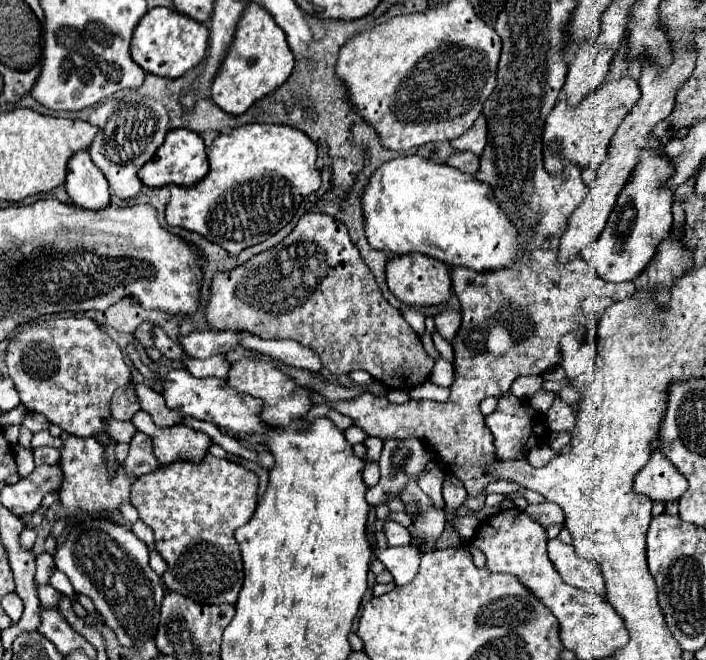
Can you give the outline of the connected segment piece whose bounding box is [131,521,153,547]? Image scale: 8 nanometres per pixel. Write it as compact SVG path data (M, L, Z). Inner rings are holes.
M137 521L137 523L133 523L133 533L147 545L147 547L153 547L153 531L145 525L145 523L141 523L141 521Z

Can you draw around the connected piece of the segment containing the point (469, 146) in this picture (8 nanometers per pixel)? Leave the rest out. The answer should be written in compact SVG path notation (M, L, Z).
M479 115L479 119L469 127L467 133L451 141L451 147L457 151L471 151L475 155L481 155L485 149L485 143L487 143L487 123L485 123L485 117Z

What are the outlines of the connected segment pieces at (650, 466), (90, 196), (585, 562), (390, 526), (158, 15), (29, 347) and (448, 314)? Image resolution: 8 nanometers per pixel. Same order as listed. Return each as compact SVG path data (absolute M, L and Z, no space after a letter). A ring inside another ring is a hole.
M657 447L647 465L637 473L633 489L651 497L651 501L677 501L687 491L687 479L671 467L671 461Z
M87 151L69 159L65 189L73 205L87 211L103 211L109 205L109 185Z
M559 539L547 541L547 553L565 583L605 597L605 579L597 563L577 555L573 545L565 545Z
M395 521L385 523L385 535L387 535L389 545L409 545L411 543L409 531L403 525L395 523Z
M155 7L149 9L139 21L131 41L131 55L133 61L147 73L155 73L159 77L181 77L205 59L207 41L209 31L203 23L197 23L173 9Z
M55 317L49 321L39 321L31 327L25 327L7 347L5 357L9 377L13 379L21 403L35 413L41 413L49 423L61 427L67 433L77 437L99 437L107 433L107 423L111 419L109 401L117 387L131 381L131 369L123 361L119 345L101 329L95 319L89 317Z
M445 311L445 313L441 313L441 315L435 317L437 333L439 333L445 341L449 341L449 343L453 343L455 335L457 335L457 331L459 331L459 323L461 323L461 315L459 315L457 311Z

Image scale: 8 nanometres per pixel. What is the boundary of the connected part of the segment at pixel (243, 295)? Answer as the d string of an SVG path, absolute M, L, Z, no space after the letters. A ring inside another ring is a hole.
M305 213L291 235L277 247L255 255L233 271L217 273L211 285L207 321L211 329L239 329L261 339L293 339L313 349L323 367L333 375L363 369L391 389L409 391L421 385L435 365L425 353L419 335L381 295L373 273L351 243L347 227L331 215L321 213Z

